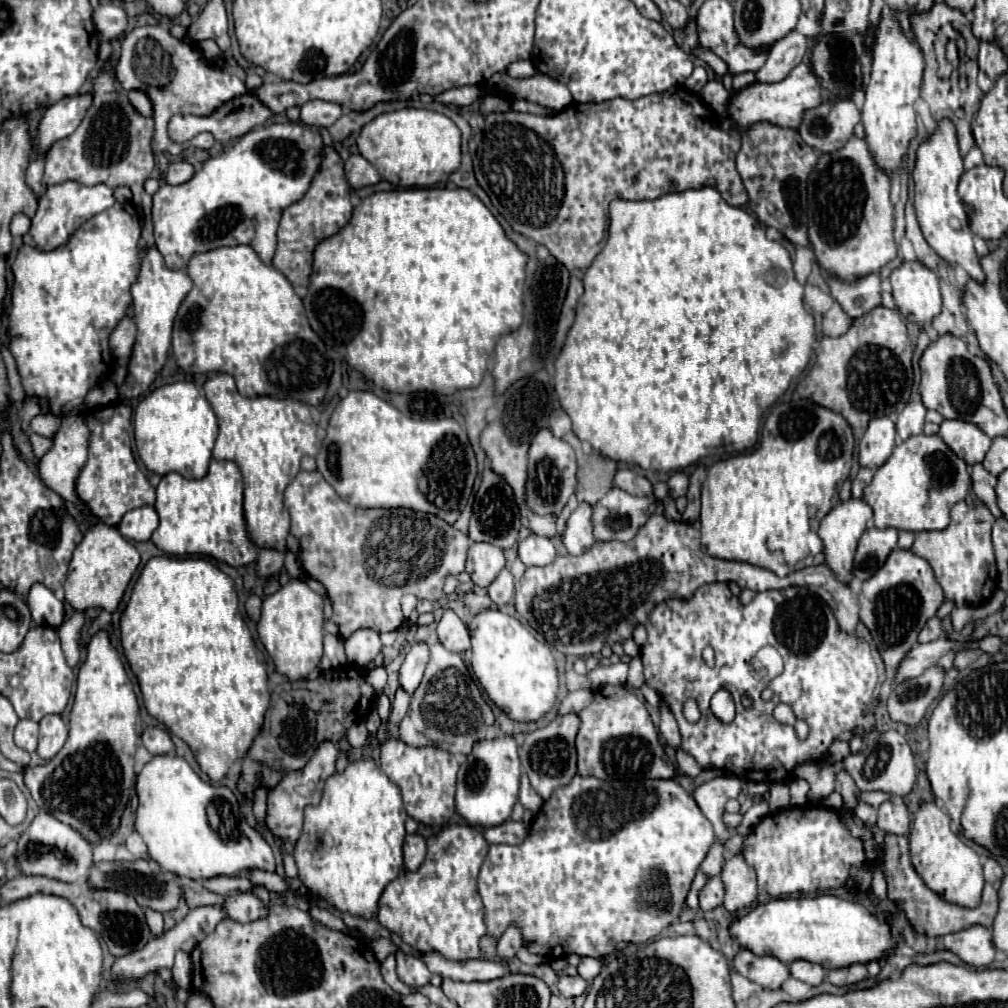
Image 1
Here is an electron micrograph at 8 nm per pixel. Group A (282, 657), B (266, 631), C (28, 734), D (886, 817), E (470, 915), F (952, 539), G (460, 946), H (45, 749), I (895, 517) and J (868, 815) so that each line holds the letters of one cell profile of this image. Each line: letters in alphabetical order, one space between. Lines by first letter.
A B
C
D
E G
F
H
I
J

